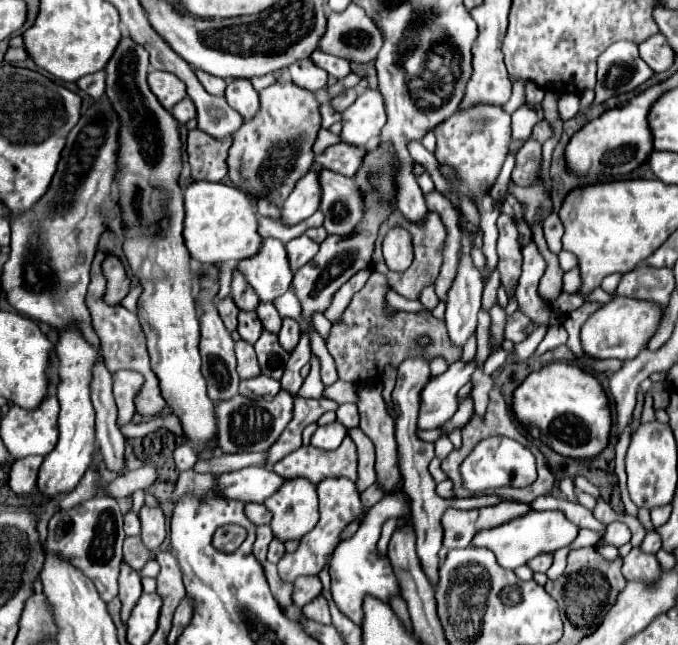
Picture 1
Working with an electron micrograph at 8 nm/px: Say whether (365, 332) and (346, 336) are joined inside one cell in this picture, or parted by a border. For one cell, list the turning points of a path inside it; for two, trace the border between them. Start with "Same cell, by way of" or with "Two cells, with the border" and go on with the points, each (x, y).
Same cell, by way of (355, 333)

